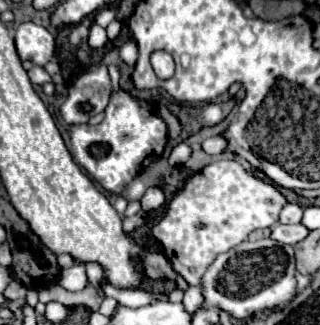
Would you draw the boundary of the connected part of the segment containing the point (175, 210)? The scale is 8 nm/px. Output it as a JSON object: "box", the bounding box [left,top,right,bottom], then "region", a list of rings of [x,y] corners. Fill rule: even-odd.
{"box":[152,160,288,286],"region":[[[220,160],[198,174],[172,198],[164,218],[152,228],[152,236],[164,246],[172,268],[186,278],[190,286],[200,284],[206,266],[218,254],[224,254],[244,242],[252,230],[278,224],[280,210],[288,200],[278,188],[244,170],[236,160]]]}

